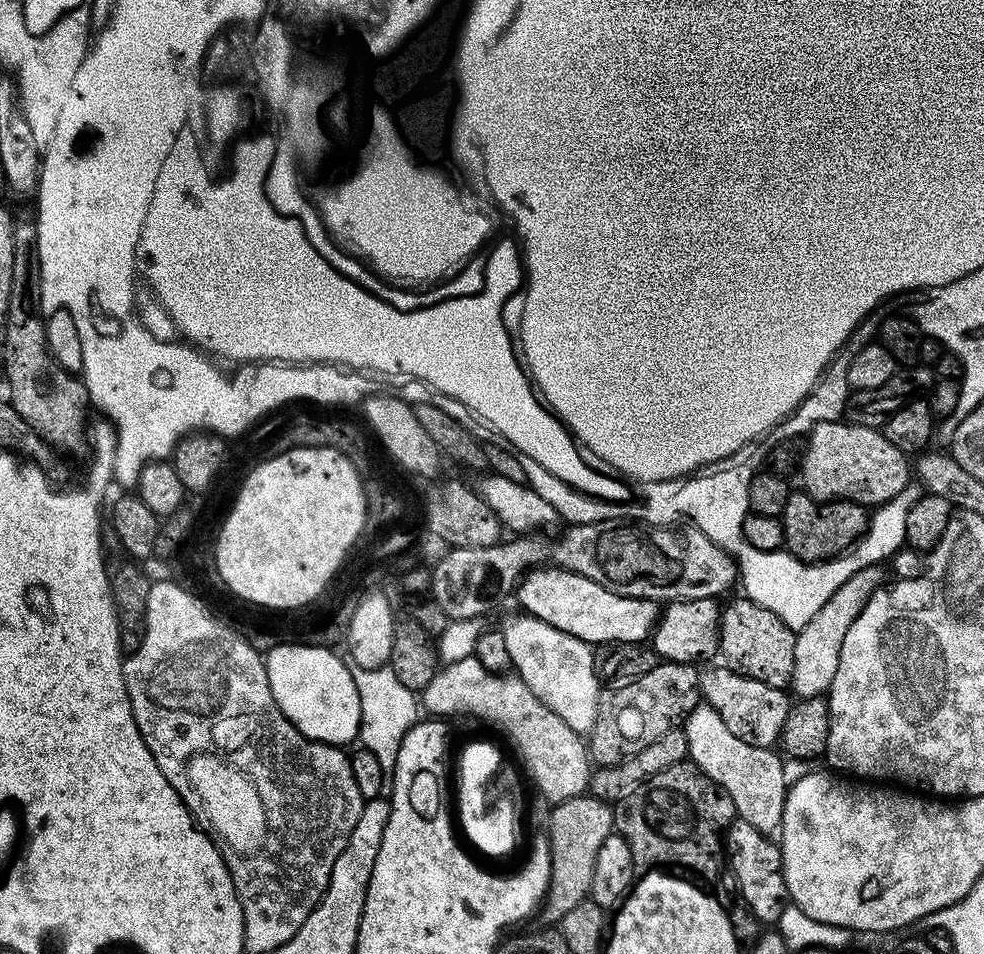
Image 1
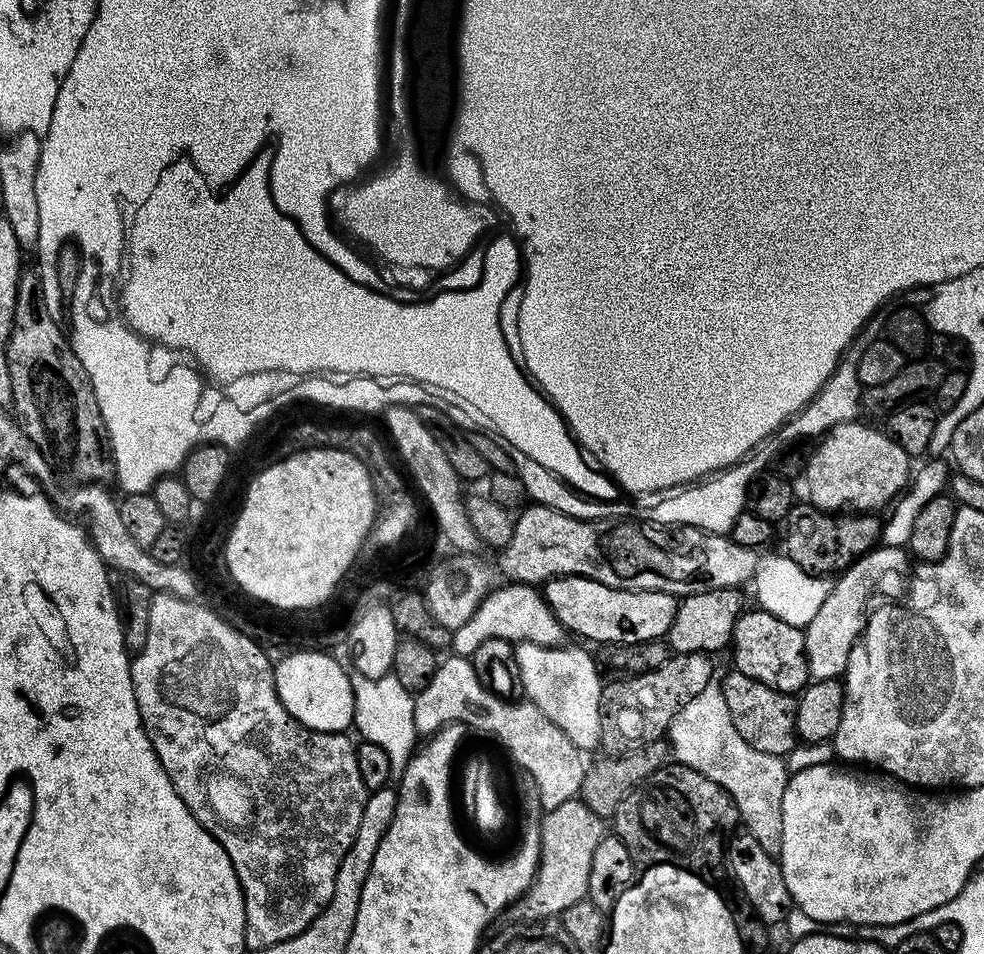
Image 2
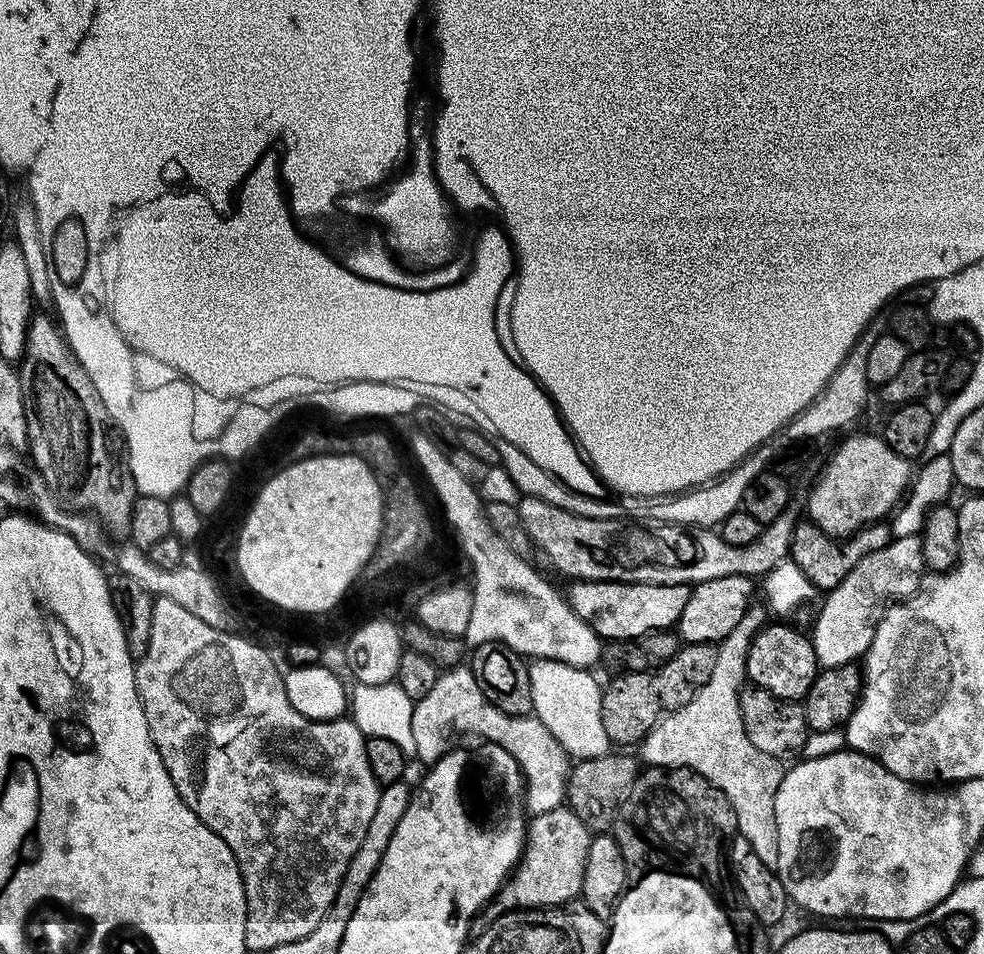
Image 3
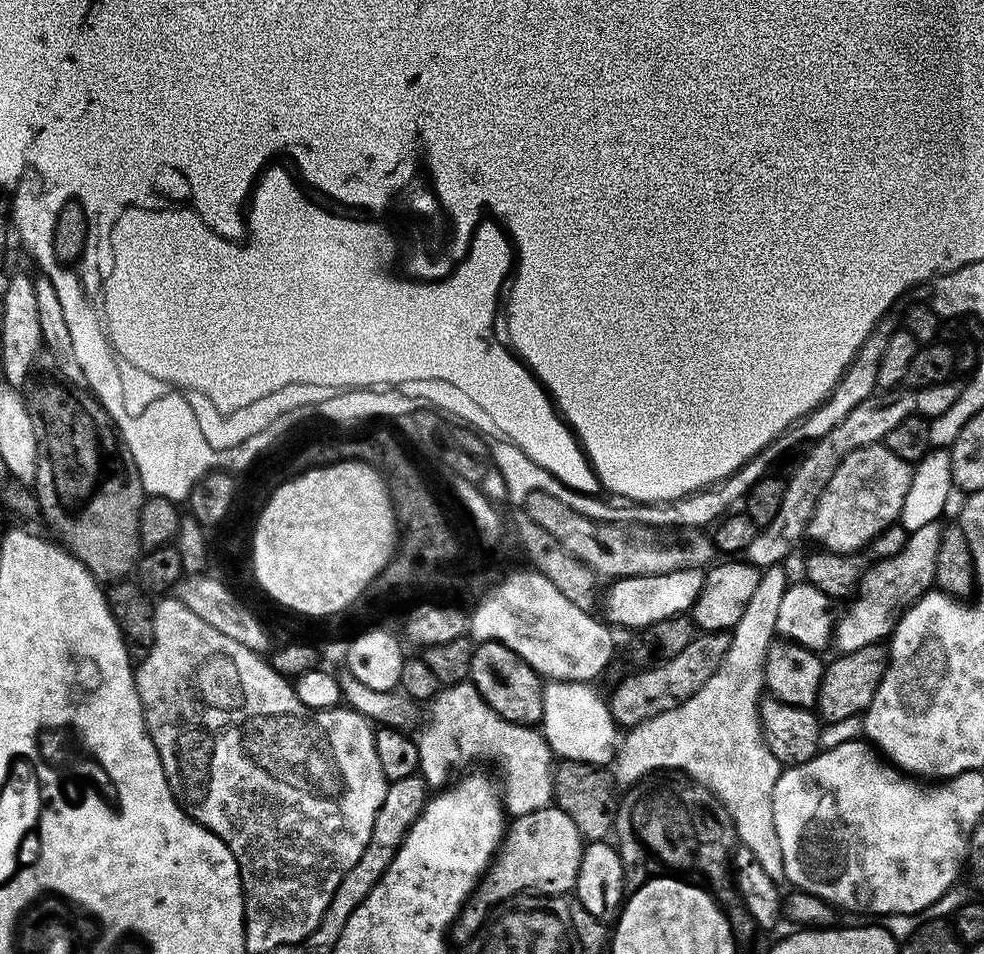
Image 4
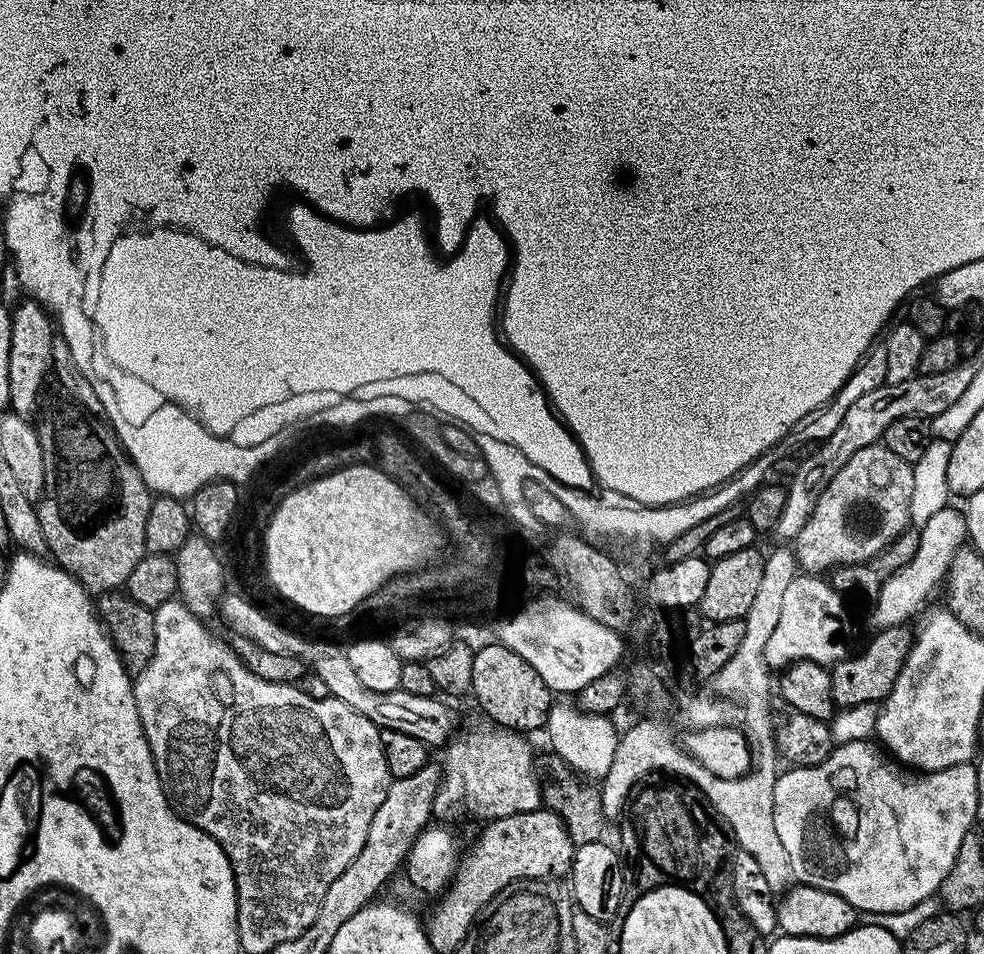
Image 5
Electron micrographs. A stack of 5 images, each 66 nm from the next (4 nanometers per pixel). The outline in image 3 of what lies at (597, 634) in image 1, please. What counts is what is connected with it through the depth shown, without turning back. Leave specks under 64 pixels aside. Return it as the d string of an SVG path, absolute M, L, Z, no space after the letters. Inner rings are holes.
M581 580L571 586L566 599L574 614L608 642L636 642L649 633L671 629L679 621L690 591L687 584L619 584L613 580Z

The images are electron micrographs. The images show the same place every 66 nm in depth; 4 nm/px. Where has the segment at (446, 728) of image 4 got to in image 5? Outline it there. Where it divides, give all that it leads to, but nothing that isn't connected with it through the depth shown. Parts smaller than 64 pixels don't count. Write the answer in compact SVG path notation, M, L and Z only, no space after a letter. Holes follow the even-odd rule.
M483 723L465 732L457 731L443 749L440 788L432 806L437 817L473 812L489 821L541 807L540 780L538 772L536 776L536 764L532 761L532 748L524 741L527 739L519 732Z

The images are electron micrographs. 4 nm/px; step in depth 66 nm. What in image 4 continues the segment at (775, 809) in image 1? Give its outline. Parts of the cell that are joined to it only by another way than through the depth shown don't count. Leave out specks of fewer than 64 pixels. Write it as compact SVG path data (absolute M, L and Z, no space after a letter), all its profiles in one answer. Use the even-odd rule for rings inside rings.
M783 565L765 568L761 573L758 588L750 598L745 613L731 633L730 650L726 650L726 658L722 658L722 666L714 670L714 674L688 700L683 700L676 708L666 710L654 718L644 720L635 728L627 729L619 741L614 757L614 780L617 785L631 786L643 780L649 774L656 774L665 766L684 766L687 775L702 786L706 786L715 794L722 807L728 811L732 823L736 826L736 839L743 847L754 854L755 860L777 882L784 880L784 863L782 862L782 842L778 842L778 830L774 830L774 786L778 782L782 766L774 754L770 754L768 743L760 730L759 703L765 695L764 659L768 647L777 635L778 611L781 610L782 598L790 583L790 577Z

